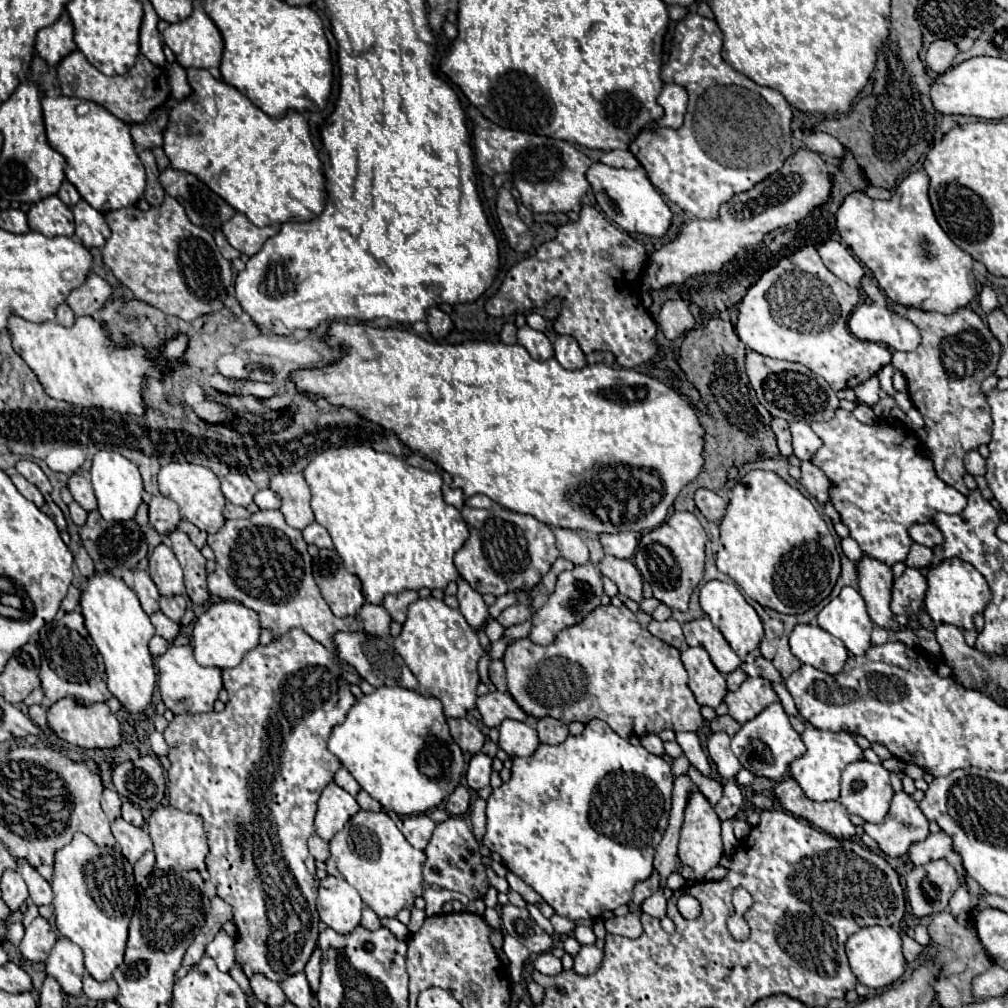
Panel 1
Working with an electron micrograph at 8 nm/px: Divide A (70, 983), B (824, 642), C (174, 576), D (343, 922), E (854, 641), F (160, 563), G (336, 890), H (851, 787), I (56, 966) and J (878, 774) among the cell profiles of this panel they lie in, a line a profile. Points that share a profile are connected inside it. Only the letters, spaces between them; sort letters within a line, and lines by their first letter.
A I
B
C F
D G
E
H J

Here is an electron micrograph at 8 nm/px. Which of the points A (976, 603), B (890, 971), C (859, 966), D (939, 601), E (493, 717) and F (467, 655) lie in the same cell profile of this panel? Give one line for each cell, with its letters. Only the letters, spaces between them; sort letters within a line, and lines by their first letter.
A D
B C
E
F

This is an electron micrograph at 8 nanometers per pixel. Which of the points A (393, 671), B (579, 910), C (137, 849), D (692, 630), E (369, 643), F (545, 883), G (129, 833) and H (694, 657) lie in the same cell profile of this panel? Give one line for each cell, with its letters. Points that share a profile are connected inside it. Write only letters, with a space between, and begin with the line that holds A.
A E
B F
C G
D
H

